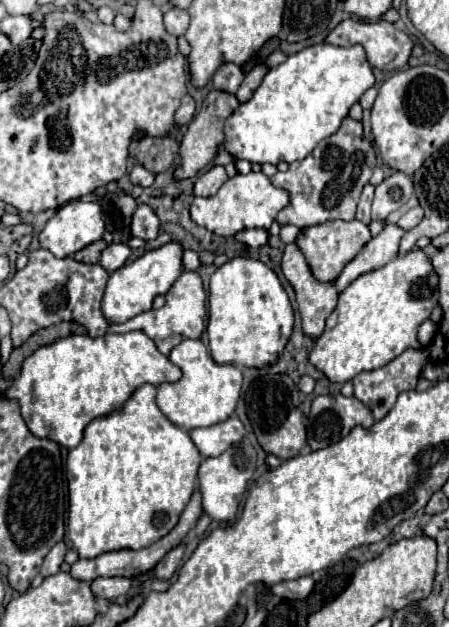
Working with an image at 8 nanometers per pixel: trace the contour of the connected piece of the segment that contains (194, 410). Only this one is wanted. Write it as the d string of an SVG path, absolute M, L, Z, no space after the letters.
M185 340L179 348L171 350L169 360L183 370L183 378L175 384L161 384L157 388L157 404L175 426L191 432L219 424L235 414L243 382L243 374L237 366L215 364L201 340Z

